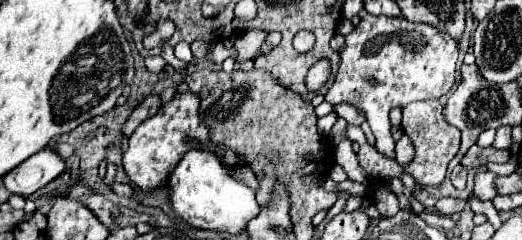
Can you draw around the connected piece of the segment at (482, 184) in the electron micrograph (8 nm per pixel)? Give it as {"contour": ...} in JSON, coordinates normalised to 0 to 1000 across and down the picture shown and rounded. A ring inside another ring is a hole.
{"contour":[[[939,713],[916,721],[912,729],[912,763],[908,763],[908,813],[920,829],[946,829],[950,813],[950,771],[946,771],[950,729]]]}

